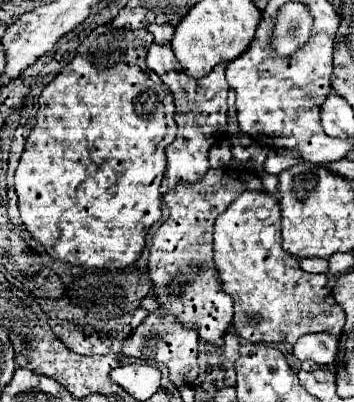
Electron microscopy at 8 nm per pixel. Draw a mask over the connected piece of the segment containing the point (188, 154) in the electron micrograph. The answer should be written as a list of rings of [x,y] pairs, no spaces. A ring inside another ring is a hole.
[[[152,44],[146,54],[146,64],[172,90],[174,102],[176,102],[178,134],[176,134],[176,140],[166,148],[168,190],[180,184],[196,184],[204,178],[204,174],[210,168],[208,164],[210,146],[226,134],[226,114],[228,114],[228,104],[226,104],[228,82],[224,78],[226,64],[218,64],[206,78],[196,80],[184,74],[184,70],[180,68],[178,60],[170,50],[170,44]]]

